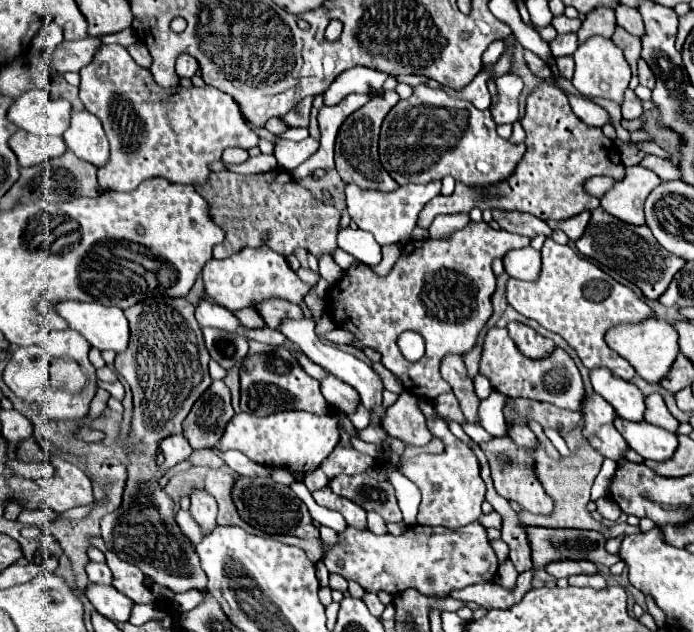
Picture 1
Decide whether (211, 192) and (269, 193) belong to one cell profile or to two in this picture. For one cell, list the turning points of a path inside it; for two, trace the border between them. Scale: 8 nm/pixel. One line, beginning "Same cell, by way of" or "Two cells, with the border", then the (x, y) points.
Same cell, by way of (270, 209)

